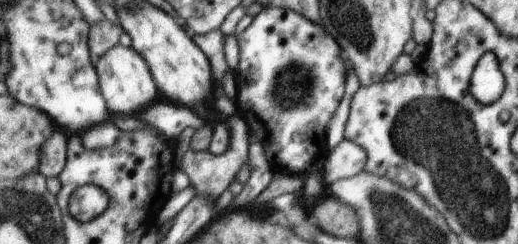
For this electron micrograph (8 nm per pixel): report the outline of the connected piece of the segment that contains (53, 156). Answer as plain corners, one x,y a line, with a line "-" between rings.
56,128
54,134
40,149
40,173
45,177
59,177
68,156
69,135
64,129

